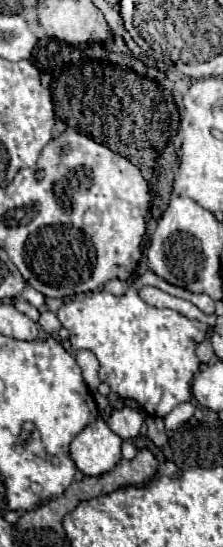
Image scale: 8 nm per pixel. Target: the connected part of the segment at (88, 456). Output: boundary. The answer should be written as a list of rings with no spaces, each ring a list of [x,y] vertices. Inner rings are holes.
[[[104,419],[90,423],[70,443],[76,467],[84,475],[102,475],[120,461],[122,439],[106,425]]]

